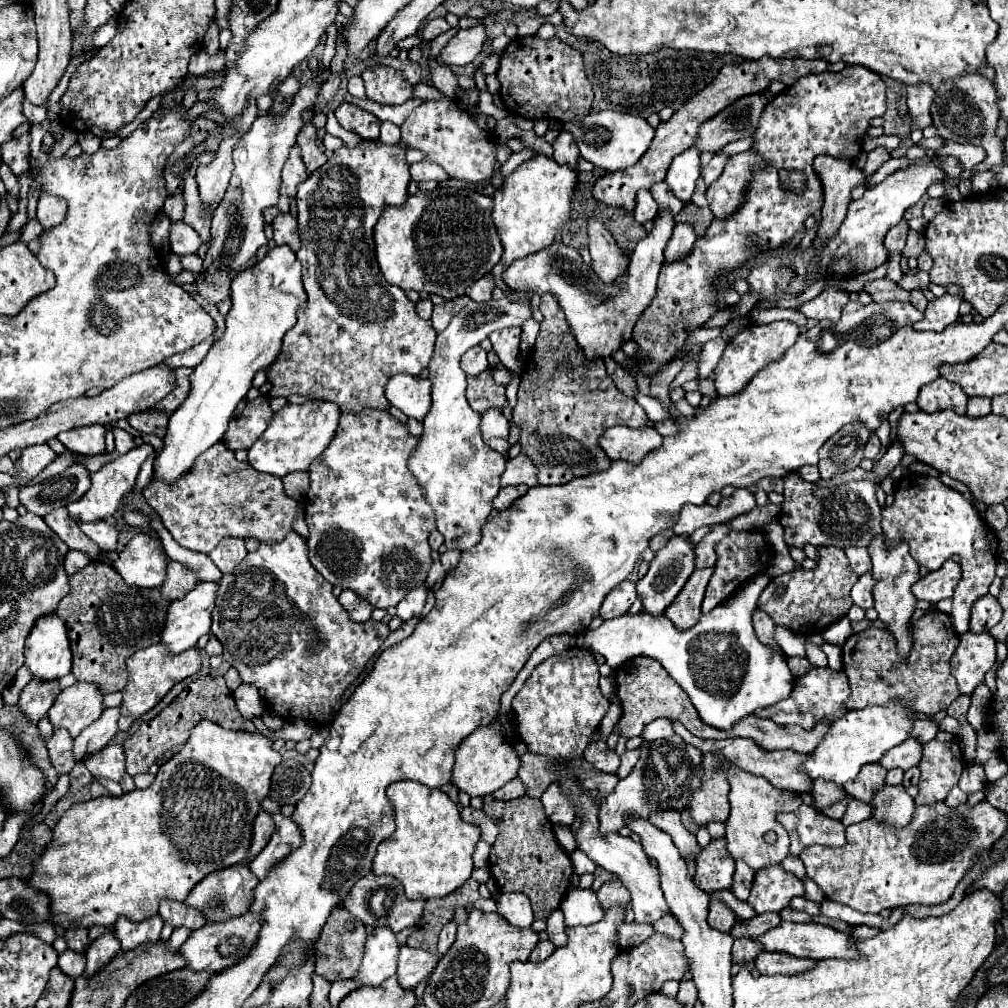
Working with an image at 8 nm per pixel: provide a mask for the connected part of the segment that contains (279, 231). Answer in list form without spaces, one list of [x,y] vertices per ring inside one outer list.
[[[290,213],[278,215],[272,221],[272,229],[274,229],[274,241],[276,241],[276,245],[290,245],[292,251],[300,249],[300,235],[298,235],[296,217],[292,217]]]

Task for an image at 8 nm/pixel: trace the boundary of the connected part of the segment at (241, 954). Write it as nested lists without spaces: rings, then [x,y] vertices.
[[[246,913],[242,917],[234,917],[228,919],[226,923],[206,923],[204,927],[196,929],[188,941],[180,947],[182,957],[188,961],[188,967],[192,971],[224,971],[226,967],[238,963],[240,959],[244,959],[250,953],[250,947],[254,947],[258,931],[262,927],[262,917],[254,915],[254,913]]]

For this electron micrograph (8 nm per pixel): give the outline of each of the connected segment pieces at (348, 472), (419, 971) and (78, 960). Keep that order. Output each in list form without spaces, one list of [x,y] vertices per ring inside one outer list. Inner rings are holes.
[[[366,409],[360,411],[360,415],[354,413],[342,413],[340,415],[340,423],[334,435],[334,441],[326,447],[326,451],[310,465],[310,489],[306,493],[306,501],[304,501],[304,519],[306,525],[310,529],[310,537],[308,537],[308,549],[310,549],[310,563],[314,565],[314,569],[332,585],[340,585],[342,589],[350,589],[356,595],[360,595],[362,599],[366,599],[372,607],[380,607],[380,609],[388,609],[394,607],[400,599],[404,599],[404,595],[408,595],[414,587],[420,587],[426,581],[428,569],[432,565],[432,549],[428,545],[428,537],[430,533],[436,529],[436,519],[434,519],[434,509],[430,507],[430,503],[426,503],[426,495],[422,491],[422,487],[418,487],[418,481],[414,481],[414,477],[410,475],[408,469],[408,459],[414,453],[414,449],[418,449],[418,437],[408,433],[406,423],[396,421],[388,411],[374,411],[374,409]]]
[[[402,945],[400,947],[400,961],[398,961],[398,981],[402,989],[416,989],[422,979],[428,979],[438,965],[442,955],[430,953],[424,949],[412,949]]]
[[[64,951],[60,957],[58,957],[58,967],[72,979],[80,977],[84,973],[84,967],[86,967],[86,957],[82,953],[74,953],[74,951]]]

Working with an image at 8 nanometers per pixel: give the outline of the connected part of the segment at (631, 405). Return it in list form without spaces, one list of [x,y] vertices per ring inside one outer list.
[[[542,295],[540,311],[544,323],[540,325],[536,345],[524,365],[518,405],[512,419],[520,427],[522,453],[526,453],[538,467],[538,483],[564,485],[576,477],[586,477],[610,467],[612,459],[598,443],[608,427],[626,425],[642,429],[648,423],[648,415],[634,401],[634,395],[638,393],[636,379],[622,365],[612,357],[606,357],[604,367],[602,359],[586,359],[582,355],[582,347],[578,347],[564,311],[552,295]]]

